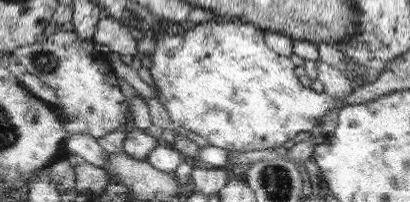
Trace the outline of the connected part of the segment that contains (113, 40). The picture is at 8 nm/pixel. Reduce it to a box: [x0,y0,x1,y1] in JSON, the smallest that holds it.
[92,17,139,56]

